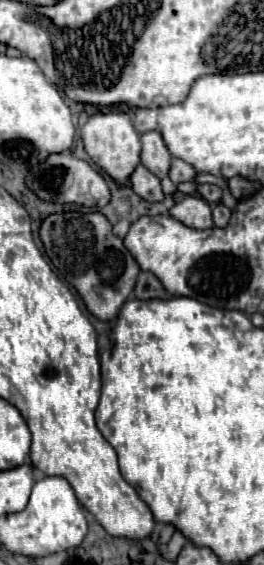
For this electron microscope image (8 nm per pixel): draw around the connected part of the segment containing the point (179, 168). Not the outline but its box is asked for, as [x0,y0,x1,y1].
[170,158,198,184]

